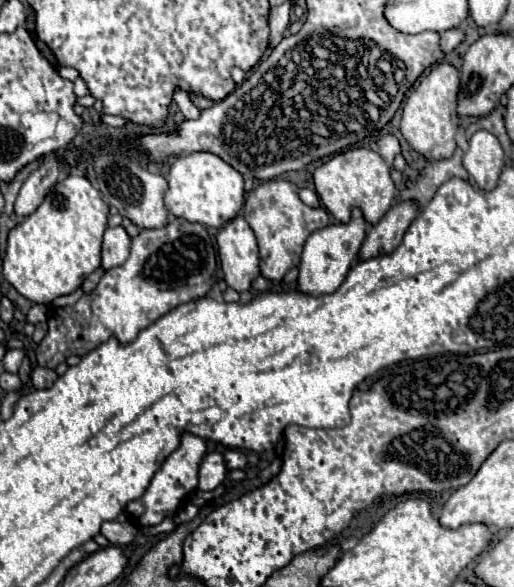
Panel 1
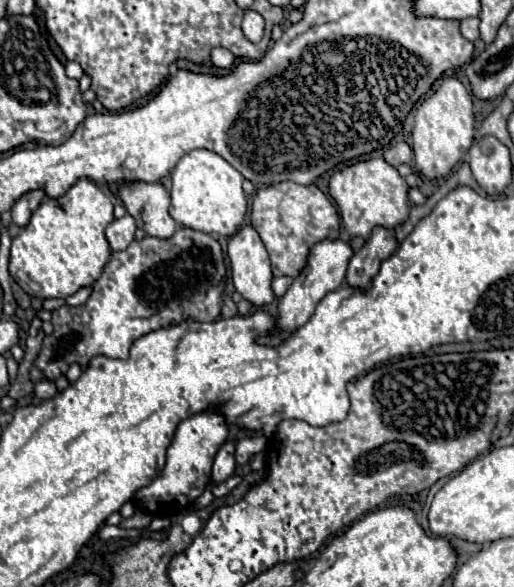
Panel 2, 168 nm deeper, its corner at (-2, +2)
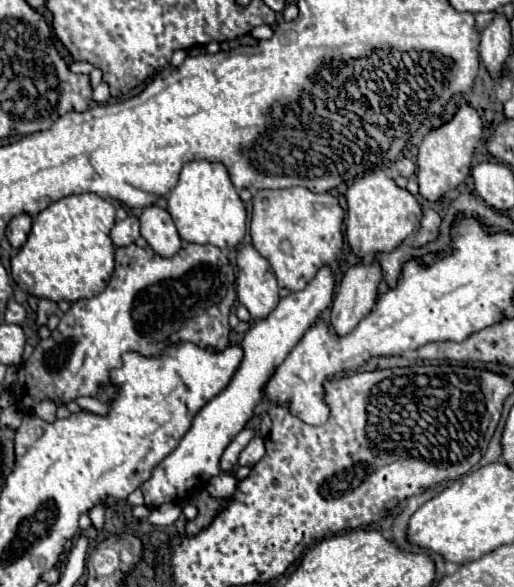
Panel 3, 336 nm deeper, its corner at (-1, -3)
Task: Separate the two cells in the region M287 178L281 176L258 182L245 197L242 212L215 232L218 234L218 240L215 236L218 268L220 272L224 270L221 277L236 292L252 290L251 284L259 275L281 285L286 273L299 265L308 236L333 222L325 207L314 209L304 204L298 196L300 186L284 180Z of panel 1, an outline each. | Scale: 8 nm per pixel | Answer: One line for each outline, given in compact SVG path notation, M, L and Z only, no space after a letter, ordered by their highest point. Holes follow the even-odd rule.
M286 176L261 181L245 197L242 213L254 232L259 246L260 275L271 283L282 284L292 267L299 265L304 243L312 232L333 222L329 212L321 206L310 208L299 198L300 186L288 182Z
M238 213L215 234L218 268L220 272L224 270L221 277L236 292L252 290L253 280L260 275L259 246L243 213Z

